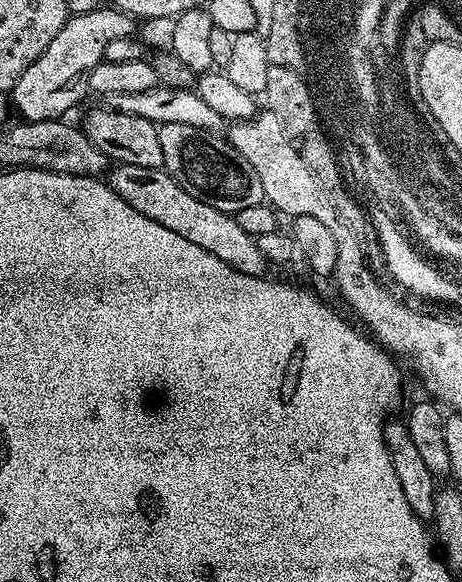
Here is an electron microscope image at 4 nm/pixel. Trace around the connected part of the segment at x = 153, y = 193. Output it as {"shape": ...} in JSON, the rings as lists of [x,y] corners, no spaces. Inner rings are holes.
{"shape":[[[115,164],[109,172],[109,183],[118,196],[137,210],[137,214],[145,214],[145,218],[153,218],[153,222],[165,226],[165,230],[173,230],[173,234],[181,234],[181,238],[201,246],[201,250],[209,250],[209,254],[221,258],[221,262],[241,270],[241,274],[261,276],[268,271],[269,263],[265,254],[261,254],[258,239],[245,234],[245,230],[237,226],[232,213],[208,206],[201,202],[201,198],[193,198],[193,194],[189,194],[189,190],[181,187],[163,168]]]}

